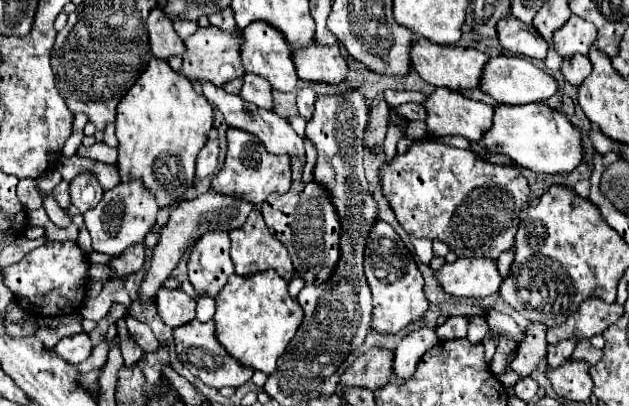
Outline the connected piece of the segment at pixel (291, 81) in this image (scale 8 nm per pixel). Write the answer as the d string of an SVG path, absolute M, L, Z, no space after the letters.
M252 22L244 28L244 48L242 48L242 64L246 72L258 74L270 82L274 90L290 92L296 88L298 76L292 62L292 52L288 50L288 44L284 42L284 36L274 26L268 26L268 22Z

